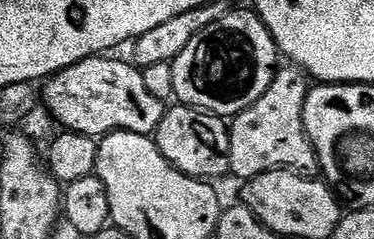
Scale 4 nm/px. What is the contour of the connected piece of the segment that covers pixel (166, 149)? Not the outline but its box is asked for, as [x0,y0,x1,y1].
[153,103,230,179]

